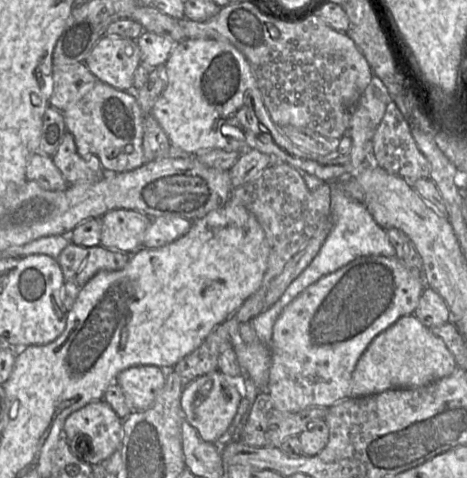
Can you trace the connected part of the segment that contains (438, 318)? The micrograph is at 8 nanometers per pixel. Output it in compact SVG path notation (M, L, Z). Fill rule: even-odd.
M426 287L413 313L427 327L451 321L451 313L444 299L432 288Z

